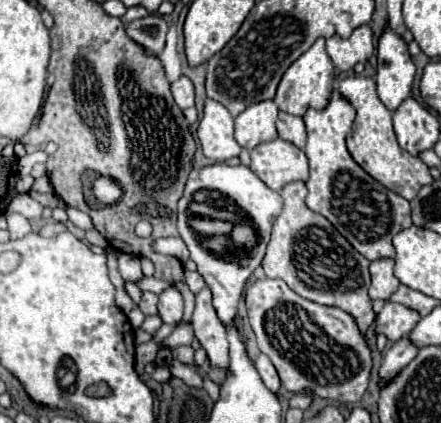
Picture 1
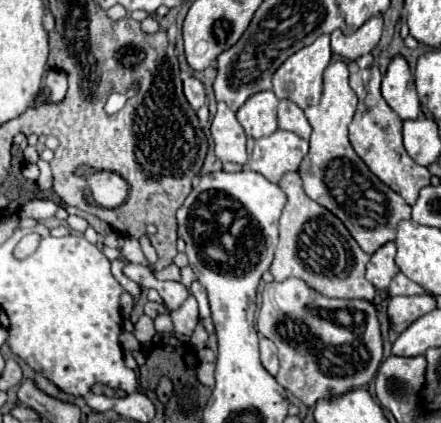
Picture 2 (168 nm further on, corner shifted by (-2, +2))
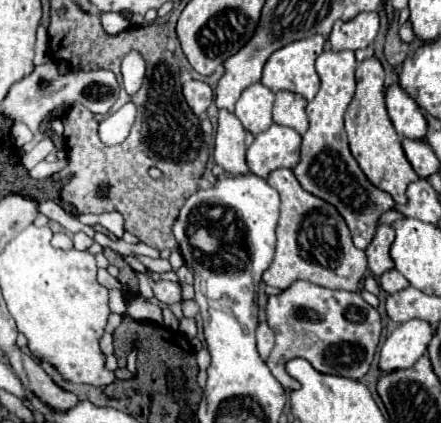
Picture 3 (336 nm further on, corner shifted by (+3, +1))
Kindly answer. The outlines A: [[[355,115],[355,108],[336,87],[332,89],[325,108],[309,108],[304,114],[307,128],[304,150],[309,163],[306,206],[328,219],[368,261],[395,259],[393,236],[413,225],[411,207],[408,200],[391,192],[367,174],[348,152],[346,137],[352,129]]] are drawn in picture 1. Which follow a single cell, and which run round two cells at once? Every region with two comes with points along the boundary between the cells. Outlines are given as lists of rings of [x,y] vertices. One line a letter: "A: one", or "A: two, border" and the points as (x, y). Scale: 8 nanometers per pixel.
A: one

